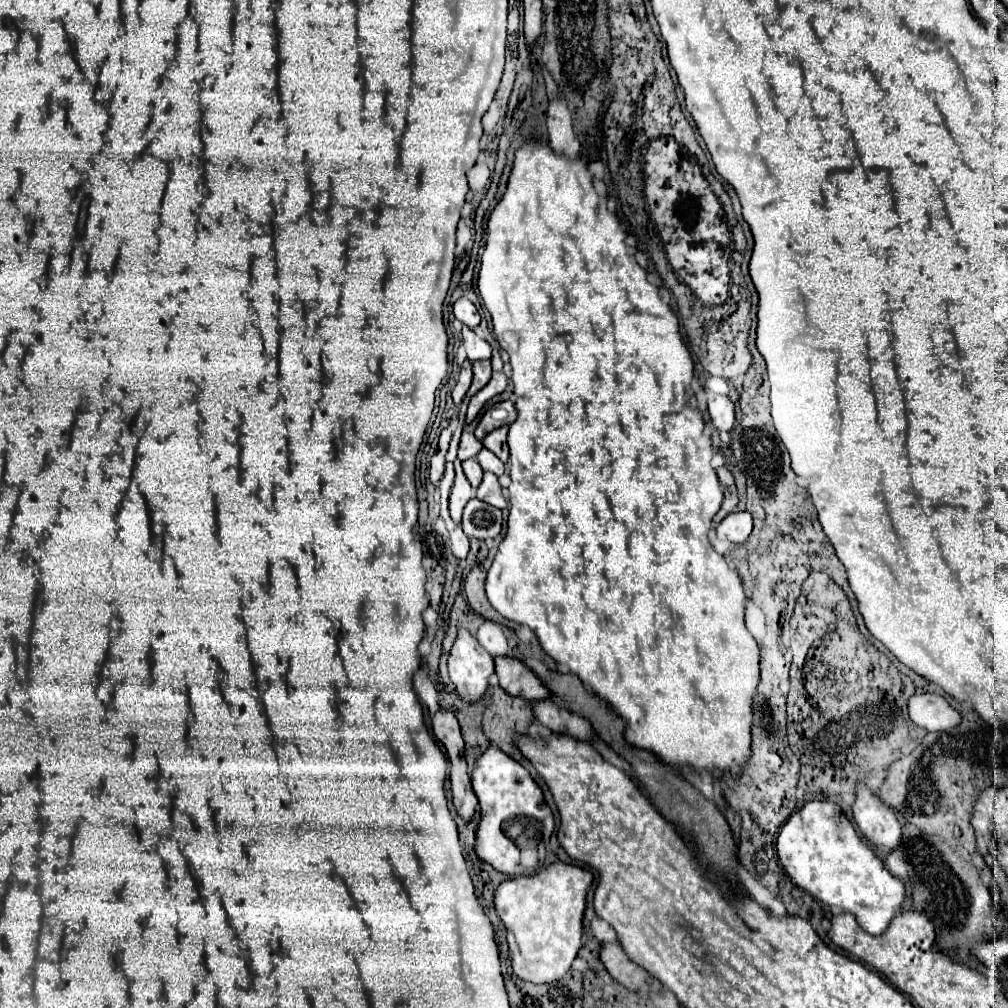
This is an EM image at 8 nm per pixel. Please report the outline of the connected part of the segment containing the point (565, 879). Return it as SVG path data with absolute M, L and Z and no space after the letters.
M552 863L530 877L506 879L494 895L496 911L508 931L508 951L514 973L532 983L552 983L564 977L582 947L586 893L594 875L572 863Z

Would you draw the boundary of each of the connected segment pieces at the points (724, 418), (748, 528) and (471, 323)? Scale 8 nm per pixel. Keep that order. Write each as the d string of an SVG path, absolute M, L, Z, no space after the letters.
M706 389L706 399L708 399L708 413L710 413L716 429L730 431L734 427L734 421L736 421L734 403L728 397L712 393L710 389Z
M748 511L730 513L716 529L720 539L728 539L730 543L744 543L752 533L752 515Z
M462 297L462 299L458 299L458 301L454 303L454 315L456 315L458 321L462 321L464 325L468 325L470 329L474 329L474 327L480 323L480 313L478 313L478 309L476 309L466 297Z

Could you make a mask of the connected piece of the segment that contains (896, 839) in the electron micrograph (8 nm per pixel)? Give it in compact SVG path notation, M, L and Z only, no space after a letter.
M864 781L856 783L852 813L856 825L868 841L888 849L898 847L902 839L902 825L896 819L894 809L886 805L876 793L872 793Z

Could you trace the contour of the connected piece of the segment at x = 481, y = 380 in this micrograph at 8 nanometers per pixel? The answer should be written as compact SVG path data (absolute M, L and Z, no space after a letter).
M476 361L472 363L474 365L474 379L472 379L472 385L464 397L464 403L472 399L472 395L476 395L492 377L492 367L490 367L490 361Z

